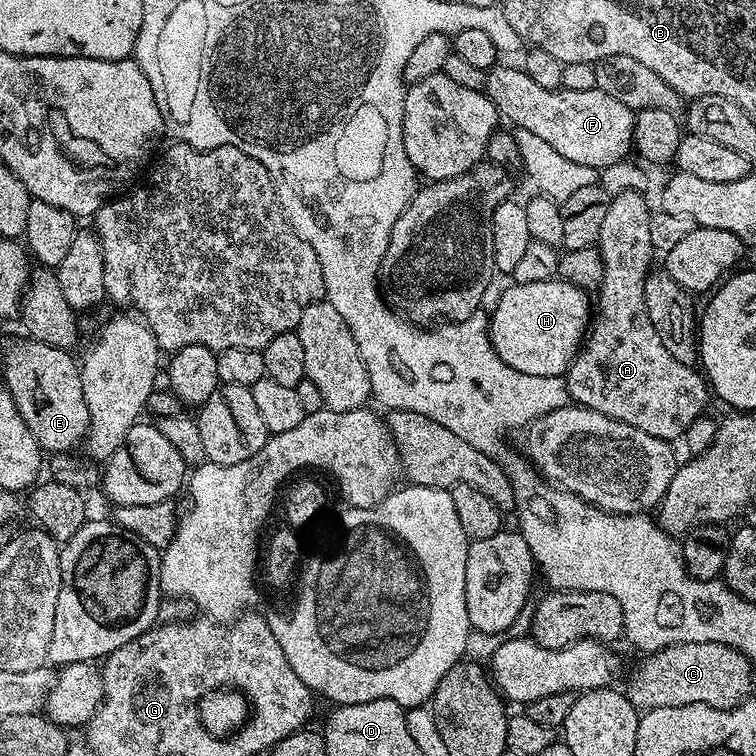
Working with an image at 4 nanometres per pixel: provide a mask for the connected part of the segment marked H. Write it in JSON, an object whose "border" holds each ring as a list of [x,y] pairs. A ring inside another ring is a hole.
{"border":[[[559,278],[525,284],[512,282],[509,285],[509,288],[497,298],[496,309],[490,312],[488,333],[498,358],[502,358],[506,366],[522,374],[564,376],[572,359],[580,353],[580,345],[584,343],[585,335],[590,328],[590,317],[593,315],[594,308],[590,303],[589,293],[578,285]]]}

